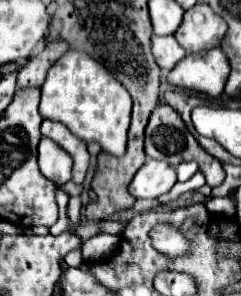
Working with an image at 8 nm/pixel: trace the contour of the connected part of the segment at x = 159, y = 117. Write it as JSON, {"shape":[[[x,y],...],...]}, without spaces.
{"shape":[[[159,104],[153,112],[151,112],[151,118],[149,118],[149,124],[145,128],[145,154],[149,158],[155,158],[155,160],[165,160],[169,162],[171,166],[177,166],[185,160],[195,160],[201,168],[201,172],[205,174],[207,178],[207,184],[209,186],[219,186],[225,178],[225,170],[221,166],[221,162],[213,156],[209,156],[199,144],[197,140],[193,138],[193,134],[187,130],[185,122],[181,120],[181,116],[167,104]]]}

